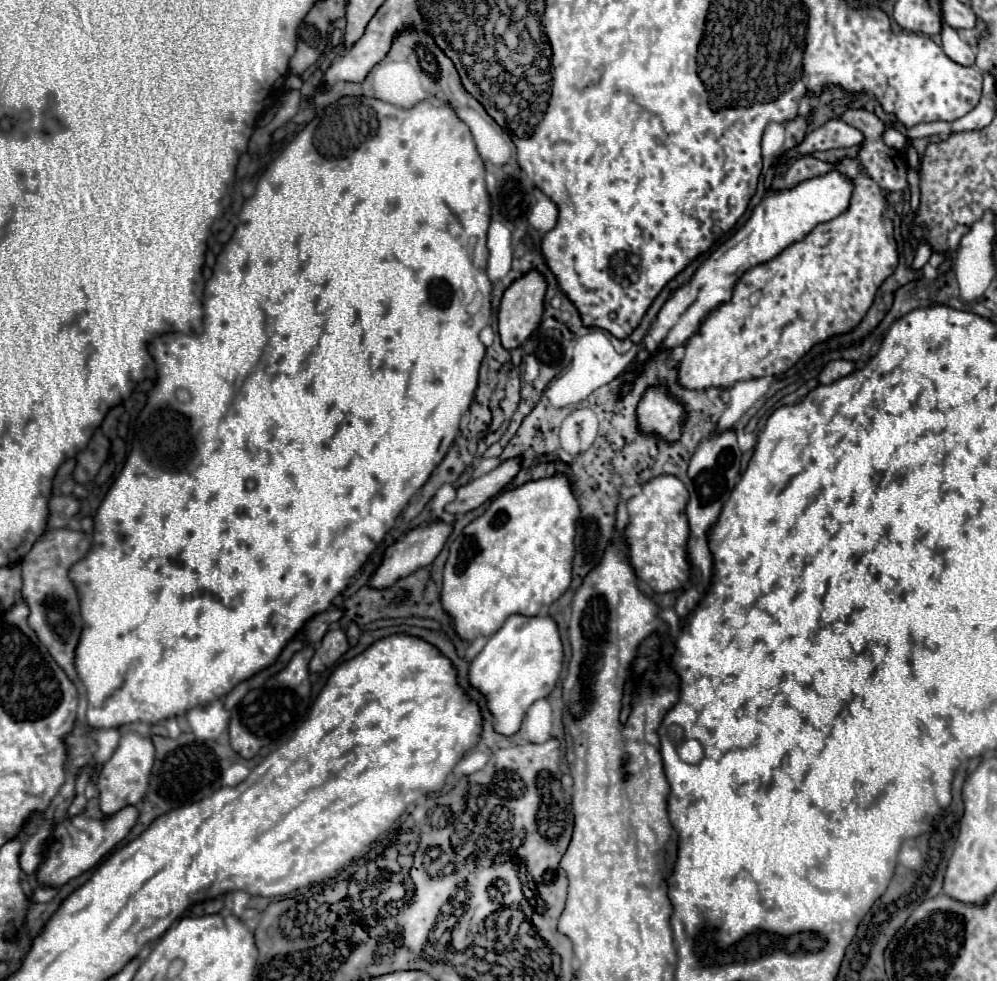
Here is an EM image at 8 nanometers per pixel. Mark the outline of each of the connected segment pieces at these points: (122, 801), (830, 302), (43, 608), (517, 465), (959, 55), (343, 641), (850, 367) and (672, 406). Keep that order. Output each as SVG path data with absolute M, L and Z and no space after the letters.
M125 732L123 734L119 748L105 762L105 766L97 778L97 788L101 794L99 796L99 808L101 808L105 818L113 816L115 812L119 812L125 806L137 806L145 798L145 792L149 788L149 774L153 768L153 760L155 760L155 748L153 748L151 740L141 738L137 732Z
M847 110L841 116L841 120L865 134L859 160L843 160L839 164L827 164L815 160L813 156L803 156L789 166L783 178L773 180L773 188L791 188L801 180L837 168L855 180L851 206L841 216L815 226L813 232L809 232L801 242L795 242L789 248L785 248L777 258L759 264L741 276L741 280L733 288L733 298L721 304L717 310L713 310L703 322L701 330L687 342L685 356L679 364L679 384L683 388L689 390L707 390L709 386L731 388L741 380L781 376L783 372L793 368L815 344L827 342L837 334L847 334L853 328L857 328L863 316L867 314L877 288L895 270L897 244L893 240L893 222L885 214L887 204L885 192L903 190L907 186L907 170L903 154L881 142L885 126L873 112Z
M51 530L31 548L31 552L23 558L23 598L31 610L29 620L31 628L55 658L55 662L67 672L67 676L77 682L77 672L73 668L75 646L81 634L81 616L79 616L79 598L77 592L67 578L69 566L73 566L85 552L89 552L89 538L83 532L75 530Z
M521 456L503 460L491 472L487 472L487 474L471 480L469 484L461 486L457 490L457 498L451 504L447 504L445 512L457 516L457 514L465 514L465 512L479 508L481 504L485 504L487 500L497 496L507 484L511 484L515 480L517 472L521 470L521 464L523 464Z
M949 24L943 26L941 30L941 38L943 38L943 52L957 64L961 66L973 66L975 64L975 50L959 38L959 34L949 28Z
M329 630L321 642L321 648L315 650L315 656L309 664L311 672L323 672L329 664L339 660L347 652L347 638L343 630Z
M835 360L835 362L829 362L821 374L819 374L819 382L821 384L833 384L835 380L839 378L845 378L849 374L855 372L855 364L853 362L847 362L847 360Z
M649 388L637 406L637 418L643 432L653 432L663 440L675 442L683 420L683 406L667 396L663 388Z

